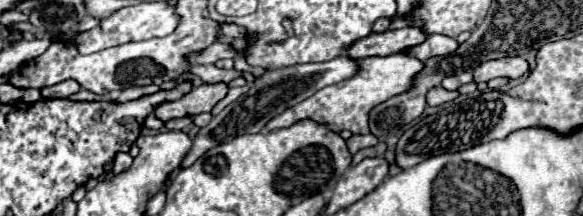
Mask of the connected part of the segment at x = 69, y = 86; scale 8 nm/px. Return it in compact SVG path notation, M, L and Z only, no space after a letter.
M64 80L50 88L42 88L42 98L70 98L78 90L80 90L80 84L76 80Z

